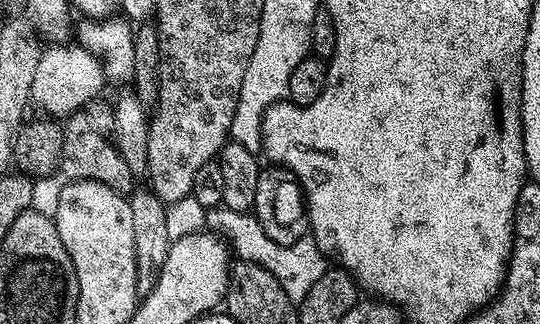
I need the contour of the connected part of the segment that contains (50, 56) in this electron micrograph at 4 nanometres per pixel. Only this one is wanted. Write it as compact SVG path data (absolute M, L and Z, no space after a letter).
M78 42L57 43L48 46L41 61L37 61L37 74L30 89L31 103L39 106L44 116L66 117L82 112L90 99L100 98L102 87L105 87L102 59L86 51Z

